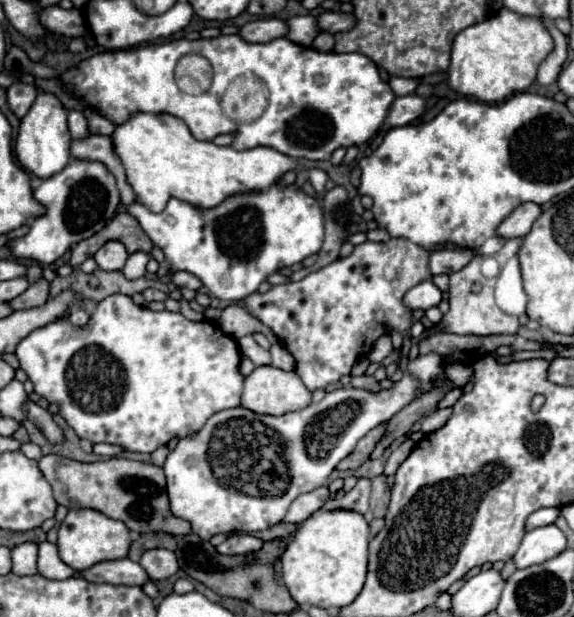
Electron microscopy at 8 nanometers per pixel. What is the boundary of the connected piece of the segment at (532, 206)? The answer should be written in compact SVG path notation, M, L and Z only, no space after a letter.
M521 203L497 229L497 235L511 239L511 237L525 237L531 231L531 225L541 215L541 205L537 203Z

